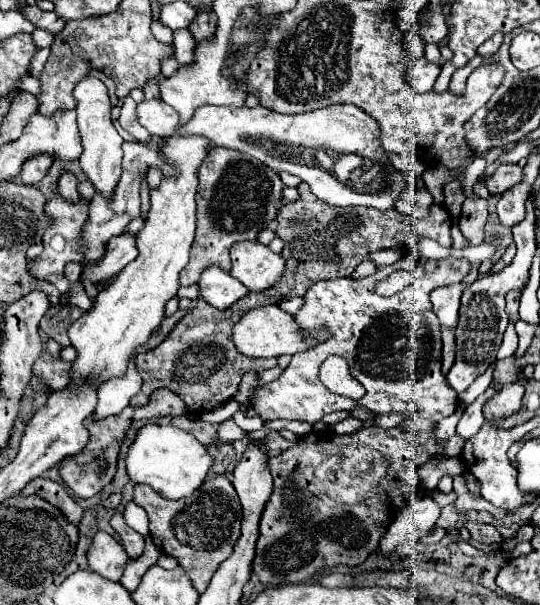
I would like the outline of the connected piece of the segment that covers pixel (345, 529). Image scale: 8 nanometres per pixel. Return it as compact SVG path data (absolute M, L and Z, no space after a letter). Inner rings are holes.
M367 426L363 428L363 432L351 435L311 432L303 436L293 448L267 460L269 472L273 476L273 494L263 510L253 572L261 576L259 580L267 586L283 586L299 584L327 566L363 564L367 556L377 550L387 526L395 516L395 510L407 504L407 498L417 492L417 464L423 464L433 456L459 456L463 452L463 444L465 438L461 438L459 434L441 444L437 442L433 432L407 432L401 428L385 430L379 426ZM373 442L379 442L381 452L385 452L385 458L389 460L389 474L381 478L381 494L373 494L373 498L369 498L367 502L347 506L337 504L333 498L325 496L321 488L315 488L317 466L333 452L337 452L337 448L355 444L365 450L373 448Z

